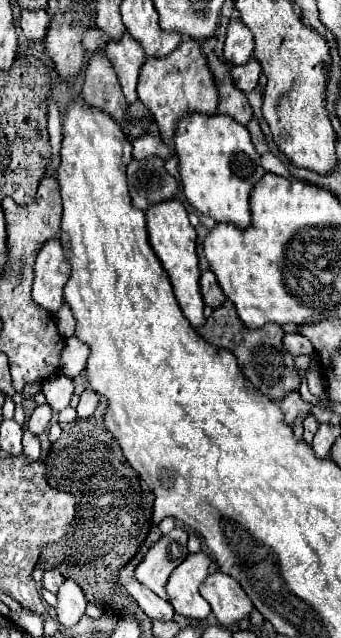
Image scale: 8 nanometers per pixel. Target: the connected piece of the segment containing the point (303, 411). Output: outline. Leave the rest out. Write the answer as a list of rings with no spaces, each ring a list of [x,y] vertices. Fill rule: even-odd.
[[[291,391],[291,393],[287,393],[285,399],[279,401],[279,407],[281,407],[283,417],[285,417],[285,423],[287,423],[289,427],[295,425],[295,419],[297,419],[299,415],[309,415],[311,409],[313,409],[311,403],[303,401],[303,397],[299,395],[299,391]]]

